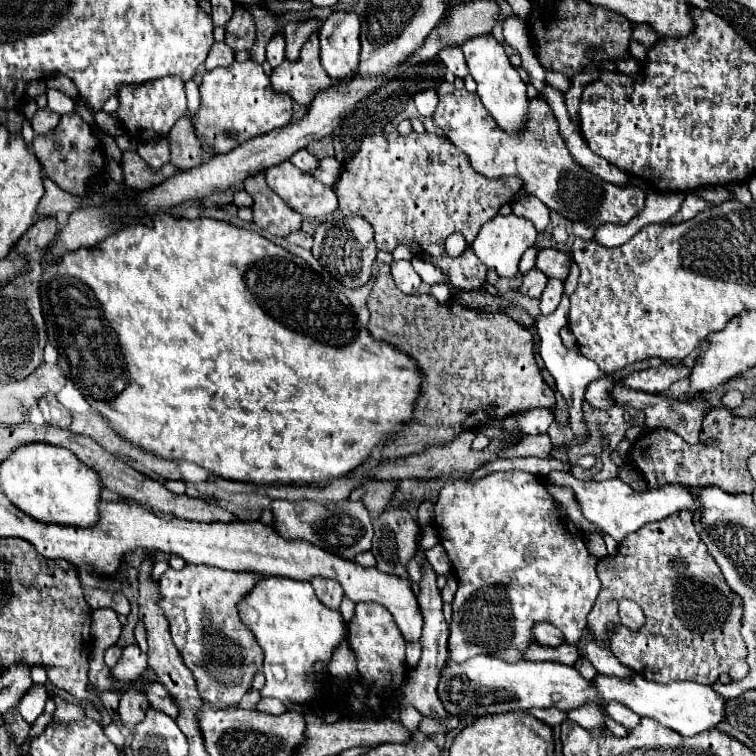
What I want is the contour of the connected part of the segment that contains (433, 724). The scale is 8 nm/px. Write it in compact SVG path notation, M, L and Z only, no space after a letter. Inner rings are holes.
M423 717L419 723L419 731L425 735L433 735L433 733L445 733L447 729L453 729L459 725L457 717L449 717L449 721L439 721L439 719L431 719L431 717Z

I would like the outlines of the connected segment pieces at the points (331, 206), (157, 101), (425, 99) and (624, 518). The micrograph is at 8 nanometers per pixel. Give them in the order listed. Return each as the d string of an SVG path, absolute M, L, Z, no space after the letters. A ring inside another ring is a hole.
M289 161L265 169L267 185L303 219L321 219L337 209L333 187L315 181L311 175L301 173Z
M163 77L161 81L149 81L145 85L139 87L131 87L131 85L123 85L117 91L121 105L117 109L117 117L123 123L125 131L139 141L149 139L149 135L155 137L165 137L171 127L175 125L175 121L185 115L187 109L187 99L185 99L185 83L181 81L181 77Z
M434 88L413 95L412 99L418 111L425 117L431 117L438 105L438 95Z
M553 471L548 478L555 483L563 483L569 485L575 491L575 499L579 503L579 509L583 513L583 517L593 523L595 527L603 529L605 533L609 533L617 543L627 537L629 533L641 529L645 523L651 521L659 521L671 513L689 509L695 511L697 503L695 503L695 493L689 487L683 485L665 485L659 489L647 489L647 491L635 491L631 489L627 483L623 483L619 477L615 479L607 479L601 483L595 481L577 481L573 475L569 473L561 473L561 471Z

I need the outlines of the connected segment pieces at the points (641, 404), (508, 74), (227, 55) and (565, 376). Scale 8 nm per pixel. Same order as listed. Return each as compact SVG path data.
M615 383L615 387L611 389L609 393L609 399L615 403L615 405L621 405L621 407L635 407L635 409L643 409L645 411L645 427L647 429L657 429L657 427L667 427L667 429L673 429L677 435L681 435L689 445L699 445L699 427L701 427L701 419L703 415L707 413L707 407L705 407L705 399L695 399L691 403L681 403L677 399L669 399L669 397L661 397L661 395L651 395L651 393L641 393L641 391L635 391L623 383Z
M477 35L467 39L461 45L461 51L467 59L471 77L477 81L477 95L481 97L485 109L489 111L489 115L495 119L495 123L505 129L507 133L513 135L521 135L525 131L525 123L529 119L529 107L519 103L519 95L527 95L527 85L523 83L521 75L517 73L517 69L509 63L509 57L503 49L503 45L499 41L495 41L495 37L491 35Z
M213 43L211 51L207 53L207 59L205 59L205 69L211 71L221 65L231 65L233 61L235 61L235 57L233 57L233 49L229 49L229 45Z
M563 293L559 307L553 315L545 317L541 315L539 321L535 323L537 327L537 333L539 333L539 343L541 343L541 359L545 363L545 369L551 373L551 377L555 379L555 387L557 391L565 397L567 401L567 409L569 409L569 425L571 425L571 431L575 435L575 443L577 445L583 445L589 437L589 431L587 431L587 423L585 423L585 417L583 417L583 393L585 393L585 387L599 379L599 377L605 377L601 373L601 369L597 369L597 365L593 361L589 361L577 347L575 349L567 349L559 337L559 329L568 324L568 315L570 308L570 300L565 293Z

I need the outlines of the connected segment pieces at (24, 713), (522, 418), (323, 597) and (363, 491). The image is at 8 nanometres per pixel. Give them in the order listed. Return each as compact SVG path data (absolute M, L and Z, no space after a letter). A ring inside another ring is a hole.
M33 685L21 699L19 703L19 713L23 717L25 723L33 723L45 709L45 703L47 703L47 691L43 685Z
M529 409L523 413L515 413L513 419L521 425L521 429L527 435L539 435L539 433L547 433L553 421L553 411L551 409Z
M313 577L313 579L311 579L311 585L313 585L313 589L315 589L317 599L319 599L323 605L327 605L327 607L331 607L331 609L339 609L341 599L343 599L343 589L341 589L341 585L339 585L337 581L325 579L325 577Z
M369 481L365 485L359 485L351 491L349 499L351 501L361 501L369 513L379 515L387 503L393 499L395 491L397 491L399 481Z

